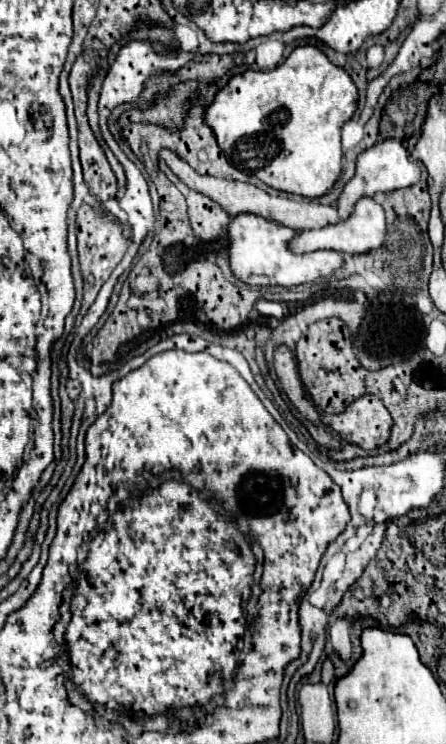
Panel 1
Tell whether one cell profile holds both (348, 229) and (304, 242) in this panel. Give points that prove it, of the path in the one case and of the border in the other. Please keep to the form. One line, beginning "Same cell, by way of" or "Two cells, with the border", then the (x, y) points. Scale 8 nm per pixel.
Same cell, by way of (326, 238)

